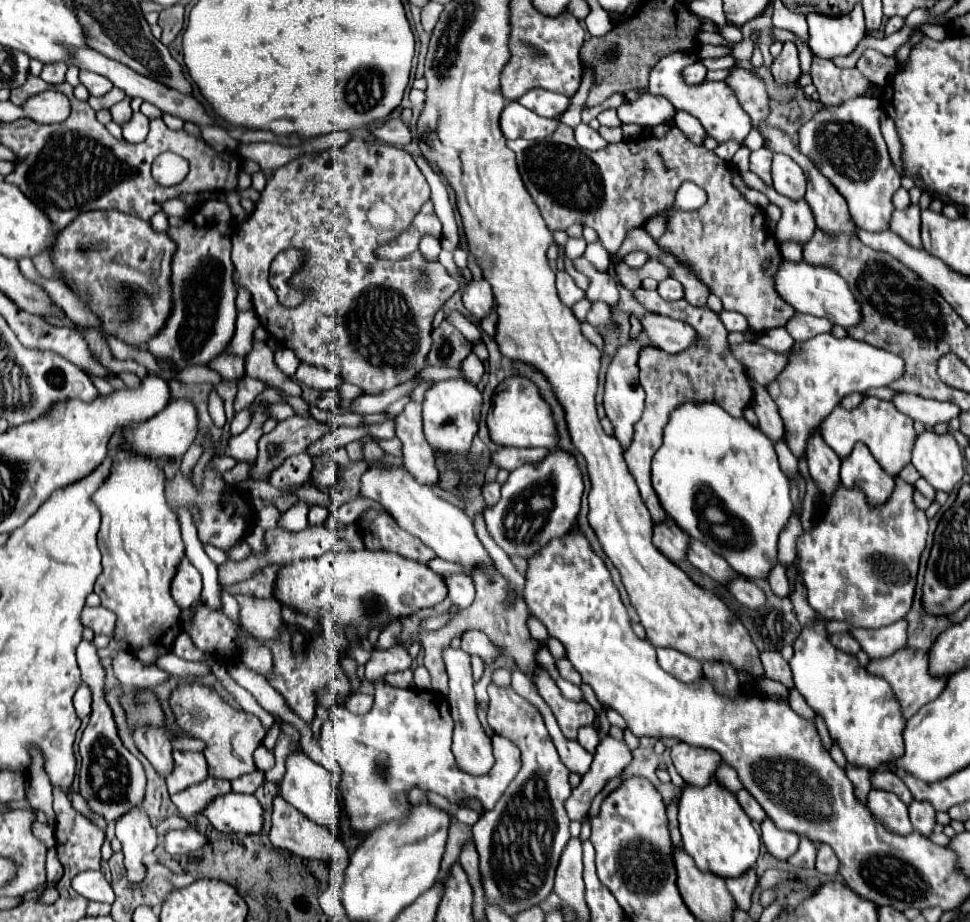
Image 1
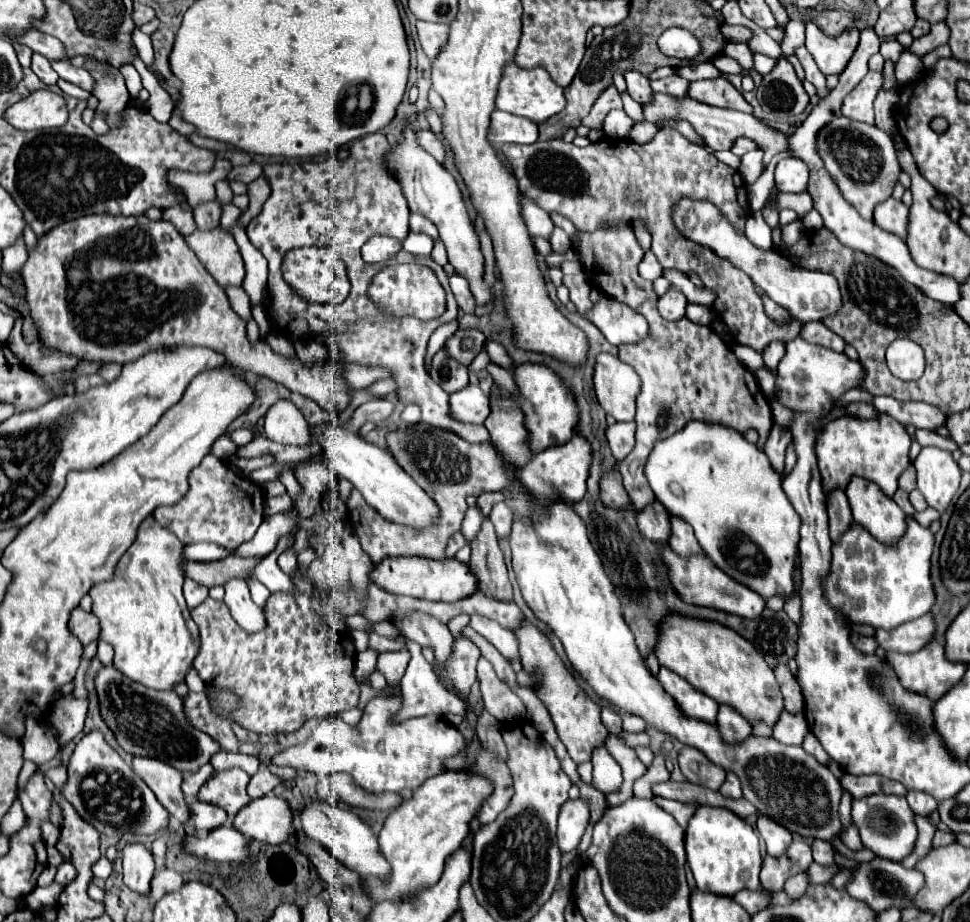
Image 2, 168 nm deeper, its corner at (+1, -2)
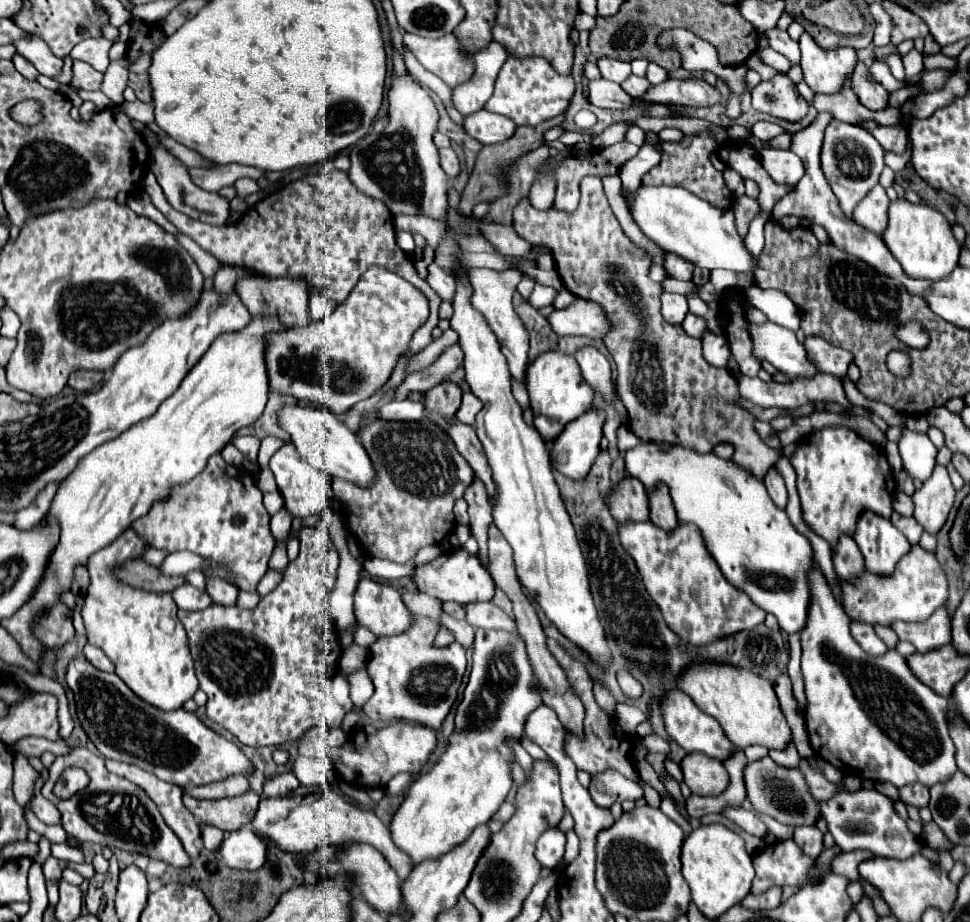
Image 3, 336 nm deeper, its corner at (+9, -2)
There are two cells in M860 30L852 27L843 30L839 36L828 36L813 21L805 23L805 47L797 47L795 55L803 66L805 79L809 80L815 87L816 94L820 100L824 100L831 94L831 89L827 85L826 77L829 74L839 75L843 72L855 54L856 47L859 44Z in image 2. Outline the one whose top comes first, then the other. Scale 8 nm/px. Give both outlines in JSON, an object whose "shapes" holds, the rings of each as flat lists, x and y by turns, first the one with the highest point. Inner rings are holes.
{"shapes":[[[813,21,805,23,805,47,814,57,821,73,839,75,855,54,859,44,860,30,852,27,839,36,828,36]],[[797,47,795,55,803,66,805,79,813,84,820,100,824,100,831,94,831,89,829,89,826,81,827,76,821,73,820,68,814,61,814,57,811,56,806,47]]]}

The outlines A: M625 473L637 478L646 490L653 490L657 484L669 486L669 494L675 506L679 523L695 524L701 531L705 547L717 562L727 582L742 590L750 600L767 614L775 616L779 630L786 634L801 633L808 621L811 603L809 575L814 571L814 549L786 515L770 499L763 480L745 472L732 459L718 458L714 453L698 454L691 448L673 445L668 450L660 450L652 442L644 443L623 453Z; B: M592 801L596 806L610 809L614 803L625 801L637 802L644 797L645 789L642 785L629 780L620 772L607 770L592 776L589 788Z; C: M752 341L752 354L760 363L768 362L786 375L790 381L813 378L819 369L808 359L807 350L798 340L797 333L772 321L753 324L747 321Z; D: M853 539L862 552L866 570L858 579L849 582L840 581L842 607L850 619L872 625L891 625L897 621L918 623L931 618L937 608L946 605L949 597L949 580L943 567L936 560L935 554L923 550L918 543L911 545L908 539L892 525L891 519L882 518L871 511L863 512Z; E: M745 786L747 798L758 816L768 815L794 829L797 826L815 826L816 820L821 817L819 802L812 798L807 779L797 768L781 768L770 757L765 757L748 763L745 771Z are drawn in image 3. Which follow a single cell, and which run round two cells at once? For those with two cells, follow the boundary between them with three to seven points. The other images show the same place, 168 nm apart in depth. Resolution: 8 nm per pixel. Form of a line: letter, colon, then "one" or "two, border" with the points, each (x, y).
A: one
B: one
C: one
D: two, border (911, 545), (890, 574), (881, 576), (866, 570)
E: one

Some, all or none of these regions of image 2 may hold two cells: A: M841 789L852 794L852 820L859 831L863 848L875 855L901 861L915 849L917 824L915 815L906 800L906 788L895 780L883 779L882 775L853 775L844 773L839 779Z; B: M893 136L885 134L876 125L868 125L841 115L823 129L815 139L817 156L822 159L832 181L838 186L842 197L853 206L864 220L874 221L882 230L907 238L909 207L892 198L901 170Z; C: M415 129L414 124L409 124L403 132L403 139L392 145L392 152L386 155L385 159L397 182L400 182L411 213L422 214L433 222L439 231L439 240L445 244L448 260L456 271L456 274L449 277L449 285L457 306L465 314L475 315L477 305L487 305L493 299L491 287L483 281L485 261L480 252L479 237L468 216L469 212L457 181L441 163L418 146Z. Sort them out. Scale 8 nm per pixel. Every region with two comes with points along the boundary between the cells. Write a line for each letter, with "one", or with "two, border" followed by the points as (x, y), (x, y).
A: two, border (905, 797), (879, 792), (853, 799)
B: two, border (890, 197), (882, 201), (873, 210), (873, 220)
C: two, border (456, 273), (460, 273), (468, 281), (471, 294), (477, 304)

